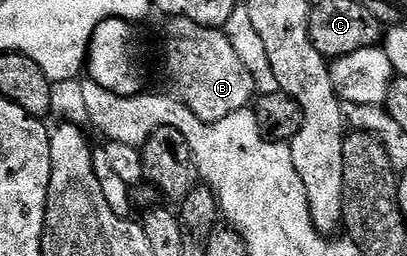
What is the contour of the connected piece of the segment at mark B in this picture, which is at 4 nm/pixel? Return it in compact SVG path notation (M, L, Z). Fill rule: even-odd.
M172 18L164 30L164 66L176 85L175 93L203 122L217 122L234 112L245 109L257 97L255 80L242 64L242 59L234 52L234 47L223 29L203 26L189 18Z

